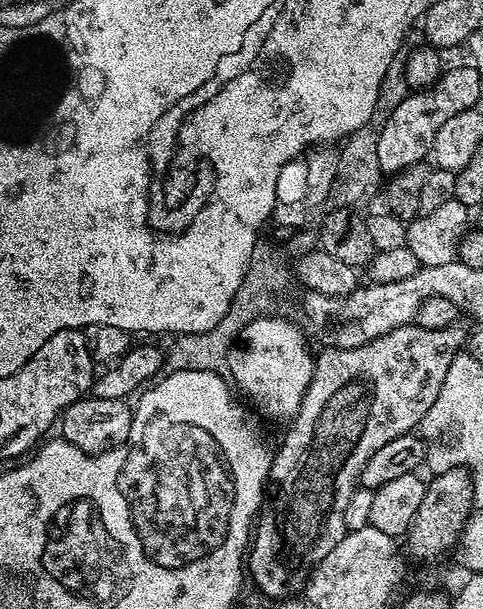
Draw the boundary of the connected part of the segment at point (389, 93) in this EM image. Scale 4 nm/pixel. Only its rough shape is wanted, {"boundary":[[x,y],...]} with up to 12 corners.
{"boundary":[[403,45],[380,84],[368,123],[341,145],[333,207],[357,209],[379,193],[379,136],[409,95]]}

